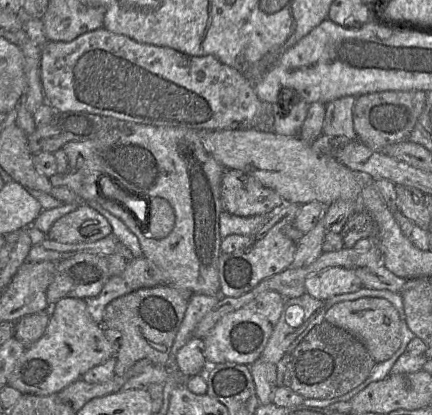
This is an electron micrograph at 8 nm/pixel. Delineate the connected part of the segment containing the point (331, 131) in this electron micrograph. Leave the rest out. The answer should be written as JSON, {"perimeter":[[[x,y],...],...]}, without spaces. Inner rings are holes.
{"perimeter":[[[344,96],[326,104],[322,135],[358,140],[353,128],[355,100],[354,96]]]}

